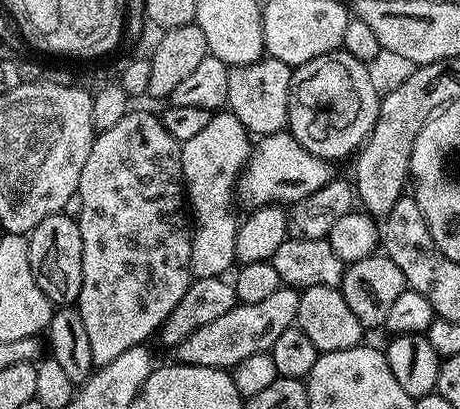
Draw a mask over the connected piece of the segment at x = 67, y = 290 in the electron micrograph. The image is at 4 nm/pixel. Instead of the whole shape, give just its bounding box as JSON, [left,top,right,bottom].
[27,213,83,305]

